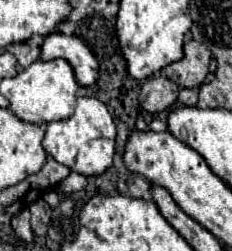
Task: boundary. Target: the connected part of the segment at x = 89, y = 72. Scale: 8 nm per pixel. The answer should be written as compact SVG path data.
M61 32L45 36L45 42L41 46L41 60L55 58L65 58L71 64L79 86L93 86L101 78L95 56L77 36L67 36Z

